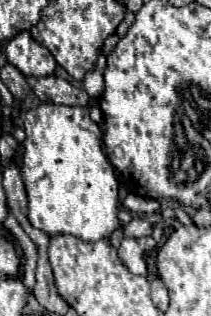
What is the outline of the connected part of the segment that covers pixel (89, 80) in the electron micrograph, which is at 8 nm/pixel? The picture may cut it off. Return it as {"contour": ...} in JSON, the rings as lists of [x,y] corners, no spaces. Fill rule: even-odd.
{"contour":[[[98,63],[96,69],[84,77],[84,89],[90,97],[98,97],[102,93],[102,85],[104,85],[102,69],[104,69],[104,63]]]}

